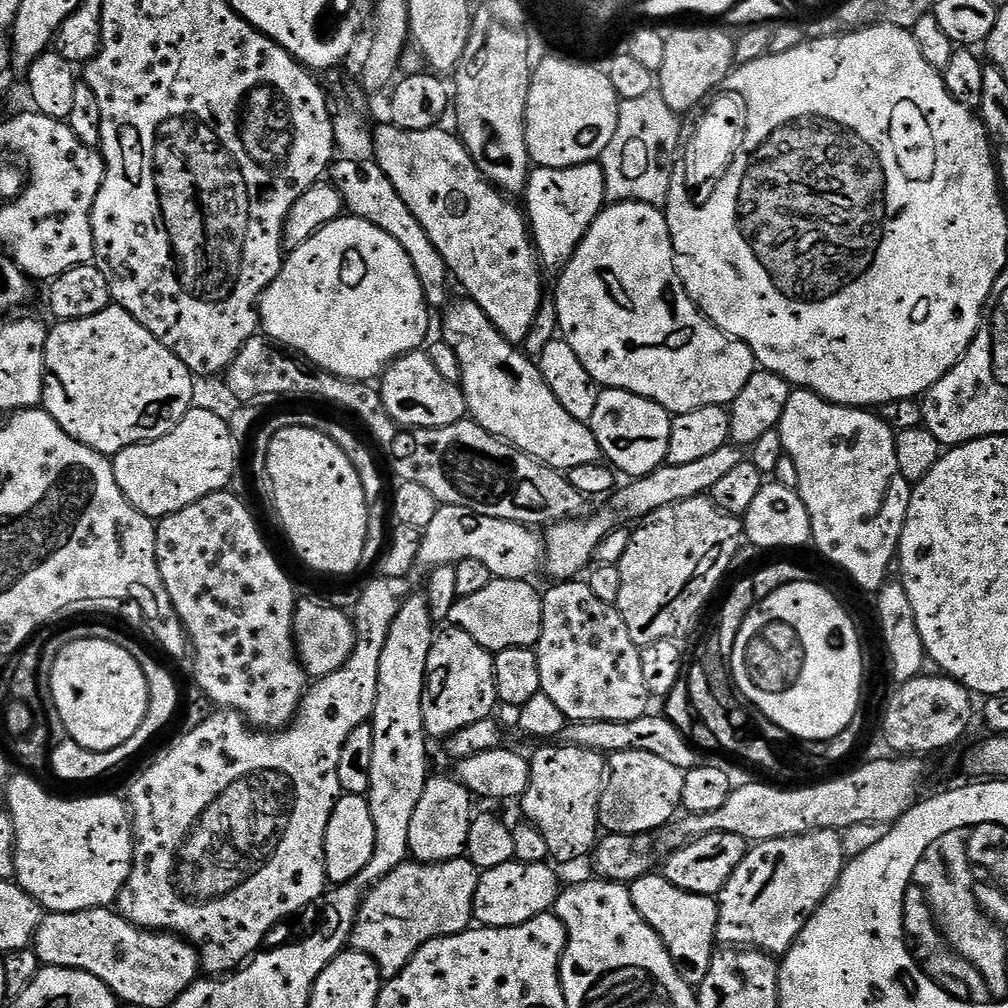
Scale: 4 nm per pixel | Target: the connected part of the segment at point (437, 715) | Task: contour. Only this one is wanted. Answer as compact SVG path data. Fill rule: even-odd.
M445 627L445 632L432 641L430 658L426 662L426 682L422 694L422 718L424 731L429 737L453 736L470 722L482 722L498 708L493 653L487 652L470 634L460 628Z

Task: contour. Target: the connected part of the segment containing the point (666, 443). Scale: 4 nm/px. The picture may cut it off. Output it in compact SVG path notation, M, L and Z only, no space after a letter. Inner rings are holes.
M605 388L598 398L598 407L594 409L594 418L590 427L594 438L598 442L603 459L617 473L625 472L628 478L639 478L650 475L667 461L670 450L670 430L672 429L673 417L654 401L642 398L638 394L630 394L626 390L617 388Z

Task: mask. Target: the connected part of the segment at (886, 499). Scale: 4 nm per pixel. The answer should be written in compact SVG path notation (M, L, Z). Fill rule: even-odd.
M796 388L786 398L786 410L782 410L782 418L778 425L778 431L782 438L785 456L794 458L794 466L798 469L798 486L796 491L800 493L802 502L806 506L806 514L810 514L810 526L812 527L811 543L816 544L816 548L832 564L837 564L858 587L864 592L876 594L889 579L888 567L893 567L900 550L900 539L902 530L906 522L906 514L910 506L913 485L908 483L906 478L902 478L902 470L898 467L898 454L896 453L896 432L891 425L881 419L875 411L863 408L844 408L841 404L832 404L828 400L823 400L818 394L808 392L805 388Z

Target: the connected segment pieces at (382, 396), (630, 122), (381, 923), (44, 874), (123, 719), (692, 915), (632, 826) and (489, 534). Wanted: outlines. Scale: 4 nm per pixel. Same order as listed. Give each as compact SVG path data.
M417 350L397 356L391 364L384 370L384 375L379 377L380 393L378 399L384 406L384 411L388 413L389 420L393 425L405 424L408 430L414 428L441 428L442 426L454 426L454 422L465 419L469 415L468 403L464 397L464 390L459 384L446 382L442 374L438 374L438 369L434 367L434 362L430 362L427 351Z
M657 90L645 94L642 98L621 100L618 114L618 130L614 130L614 138L610 138L610 146L606 146L598 163L604 169L604 181L608 191L607 199L612 202L633 200L643 204L657 206L667 205L668 194L673 191L672 176L677 170L676 151L682 148L681 117L670 106L666 106L666 98Z
M467 858L447 860L437 864L419 862L399 864L394 870L390 870L386 878L382 878L368 889L364 901L360 903L356 924L352 928L351 947L357 952L374 958L374 962L380 968L381 977L397 976L410 962L410 958L414 958L414 954L418 954L418 950L426 946L426 942L468 931L474 920L472 907L480 874L481 869Z
M32 774L13 775L8 782L6 794L2 797L6 805L6 811L14 822L14 838L16 839L16 875L15 883L19 884L26 894L30 894L37 900L45 913L50 912L77 912L78 910L94 910L95 908L112 908L119 901L120 891L126 886L132 869L134 858L134 846L136 839L132 837L132 817L130 809L123 799L116 796L84 796L81 800L63 800L60 796L51 796L42 785L36 781Z
M78 640L70 642L54 658L53 672L50 674L50 690L54 698L54 706L64 723L67 739L78 742L86 750L105 752L114 750L126 742L126 738L134 738L134 730L142 726L148 713L148 683L146 674L142 674L142 666L122 646L112 640Z
M649 874L633 880L630 887L638 914L642 914L658 938L662 938L678 974L682 974L686 983L699 986L706 974L710 974L712 955L718 950L716 931L719 903L713 897L694 894L674 886L674 882L662 874Z
M614 752L606 760L604 793L600 795L600 827L614 836L642 836L672 823L680 808L684 772L645 752Z
M445 504L437 507L430 526L423 528L416 562L421 569L431 570L447 564L455 566L466 558L474 558L477 562L486 562L495 579L531 581L532 575L541 571L544 562L544 540L532 532L535 531L527 524L486 518L480 512Z

